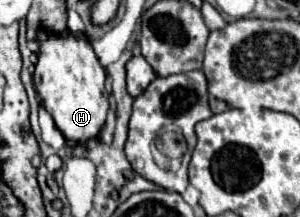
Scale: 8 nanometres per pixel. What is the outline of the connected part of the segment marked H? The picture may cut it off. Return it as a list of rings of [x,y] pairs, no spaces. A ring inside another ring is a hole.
[[[39,30],[37,40],[39,60],[33,74],[35,90],[45,110],[53,116],[55,126],[67,140],[85,142],[99,136],[109,112],[109,94],[105,90],[105,68],[99,64],[93,46],[87,40],[77,40],[71,32],[53,36],[53,32]]]

